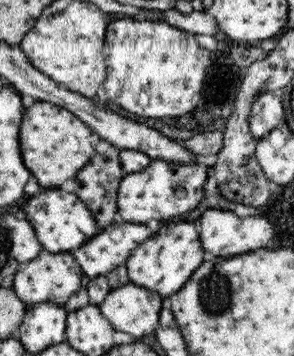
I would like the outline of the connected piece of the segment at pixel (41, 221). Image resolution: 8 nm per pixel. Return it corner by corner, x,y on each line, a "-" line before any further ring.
48,188
44,194
34,196
26,204
26,216
28,222
34,227
34,232
43,246
43,249
52,253
71,253
75,248
80,248
86,241
90,240
100,230
97,222
88,208
88,205
78,198
77,194

